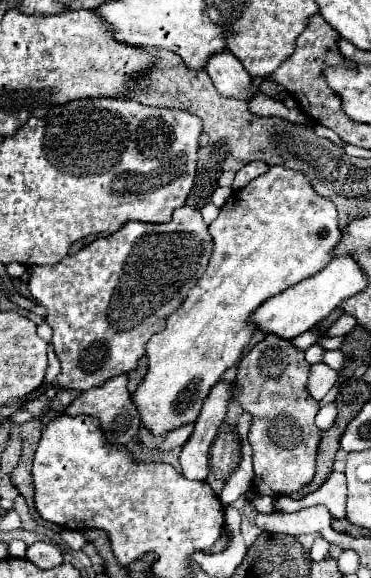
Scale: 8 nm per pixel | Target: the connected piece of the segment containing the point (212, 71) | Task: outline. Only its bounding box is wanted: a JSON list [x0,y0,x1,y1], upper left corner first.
[205,50,253,98]

